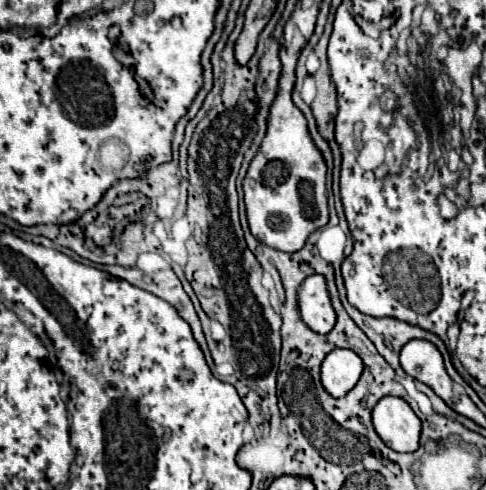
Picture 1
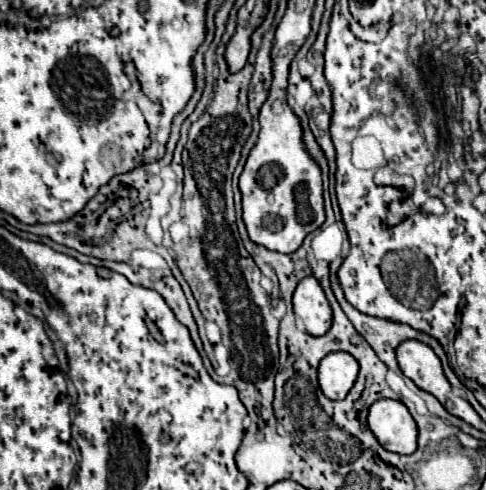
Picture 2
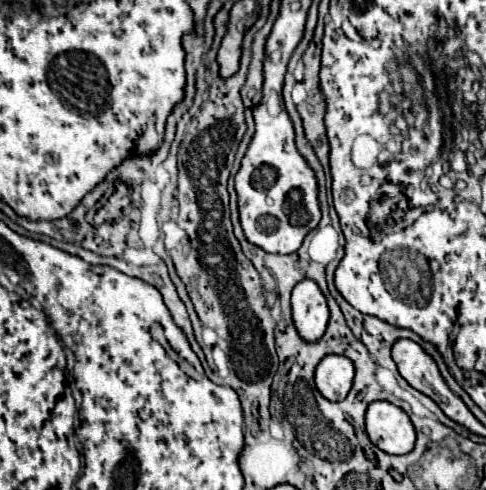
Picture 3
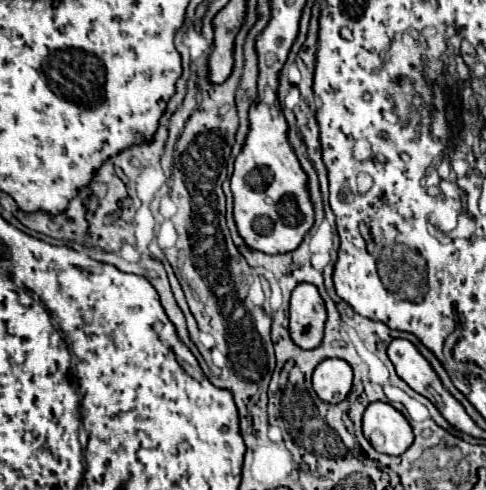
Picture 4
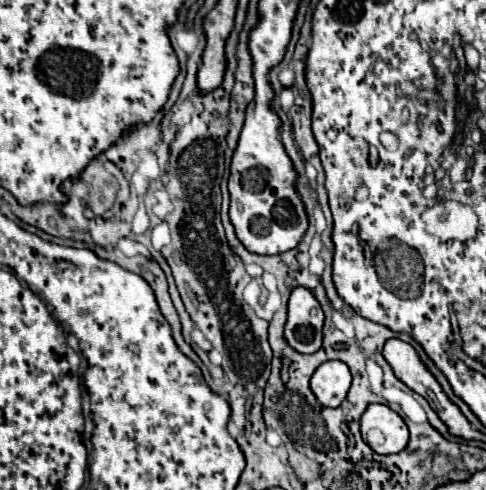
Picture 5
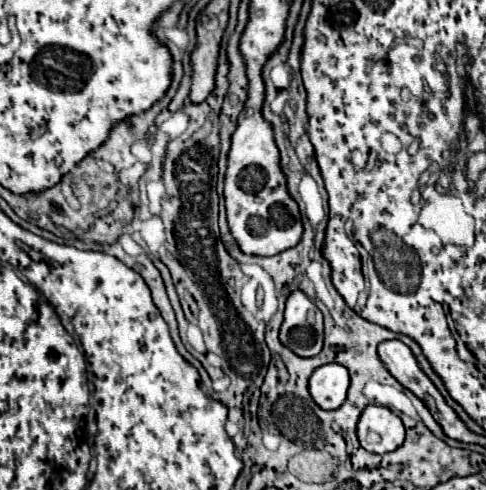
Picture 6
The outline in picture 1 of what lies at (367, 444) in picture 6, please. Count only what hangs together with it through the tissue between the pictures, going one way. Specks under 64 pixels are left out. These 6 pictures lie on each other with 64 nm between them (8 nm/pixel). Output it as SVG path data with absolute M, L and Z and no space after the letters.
M384 396L372 410L372 424L382 442L394 452L418 450L422 422L402 398Z

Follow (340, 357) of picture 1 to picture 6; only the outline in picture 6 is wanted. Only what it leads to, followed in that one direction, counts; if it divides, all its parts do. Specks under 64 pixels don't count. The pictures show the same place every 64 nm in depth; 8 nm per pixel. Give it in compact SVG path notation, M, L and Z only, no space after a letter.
M324 364L314 370L308 382L312 400L322 410L336 410L346 400L346 390L350 386L348 370L340 364Z

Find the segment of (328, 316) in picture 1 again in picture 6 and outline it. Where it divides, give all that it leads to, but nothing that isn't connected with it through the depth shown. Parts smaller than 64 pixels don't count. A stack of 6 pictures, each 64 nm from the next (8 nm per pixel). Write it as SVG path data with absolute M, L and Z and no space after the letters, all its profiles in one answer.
M302 290L292 292L286 300L284 322L280 326L280 342L302 358L316 356L322 350L322 314Z

